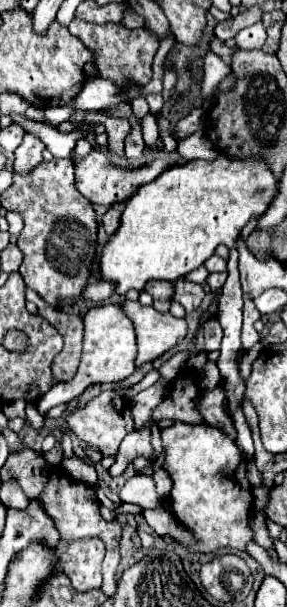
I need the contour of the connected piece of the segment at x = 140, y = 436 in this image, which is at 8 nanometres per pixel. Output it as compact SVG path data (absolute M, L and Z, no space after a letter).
M134 430L134 432L130 432L130 434L122 440L122 444L120 444L120 448L118 448L118 454L116 454L116 460L114 460L114 464L108 468L108 474L110 474L110 476L120 476L120 474L126 470L126 466L128 466L136 456L140 456L140 454L144 454L144 456L150 456L150 454L152 454L150 432L146 432L146 430Z

